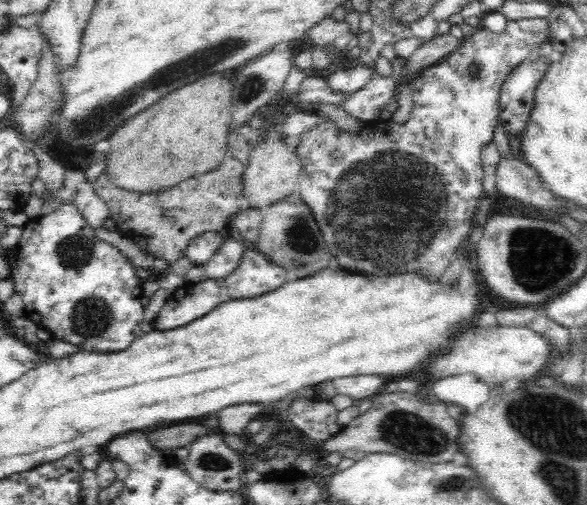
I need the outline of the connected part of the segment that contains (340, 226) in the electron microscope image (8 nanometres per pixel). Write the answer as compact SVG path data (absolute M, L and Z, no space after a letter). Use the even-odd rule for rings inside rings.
M536 18L508 20L505 30L501 33L493 33L481 26L477 28L475 33L466 36L455 52L446 56L436 65L426 67L416 78L413 78L410 82L413 108L409 118L403 124L397 124L391 119L386 122L368 121L367 123L363 122L362 128L357 133L345 133L339 131L338 126L331 119L327 118L321 124L315 124L299 140L295 150L293 150L297 159L301 162L298 192L301 202L309 208L315 223L319 225L323 240L328 245L328 251L332 253L333 261L336 260L341 268L345 268L346 272L361 272L365 276L395 276L395 274L403 274L407 270L429 270L429 272L425 272L429 278L439 278L447 270L447 266L450 266L453 259L451 254L456 249L453 246L459 247L459 242L463 242L469 236L469 230L471 230L474 224L473 219L480 201L478 199L483 196L485 170L483 170L481 154L482 149L492 141L495 128L498 125L500 114L498 102L502 84L508 77L508 74L529 56L531 49L546 40L548 31L548 19ZM471 64L478 66L478 75L476 77L471 77L471 73L469 73L469 66Z

